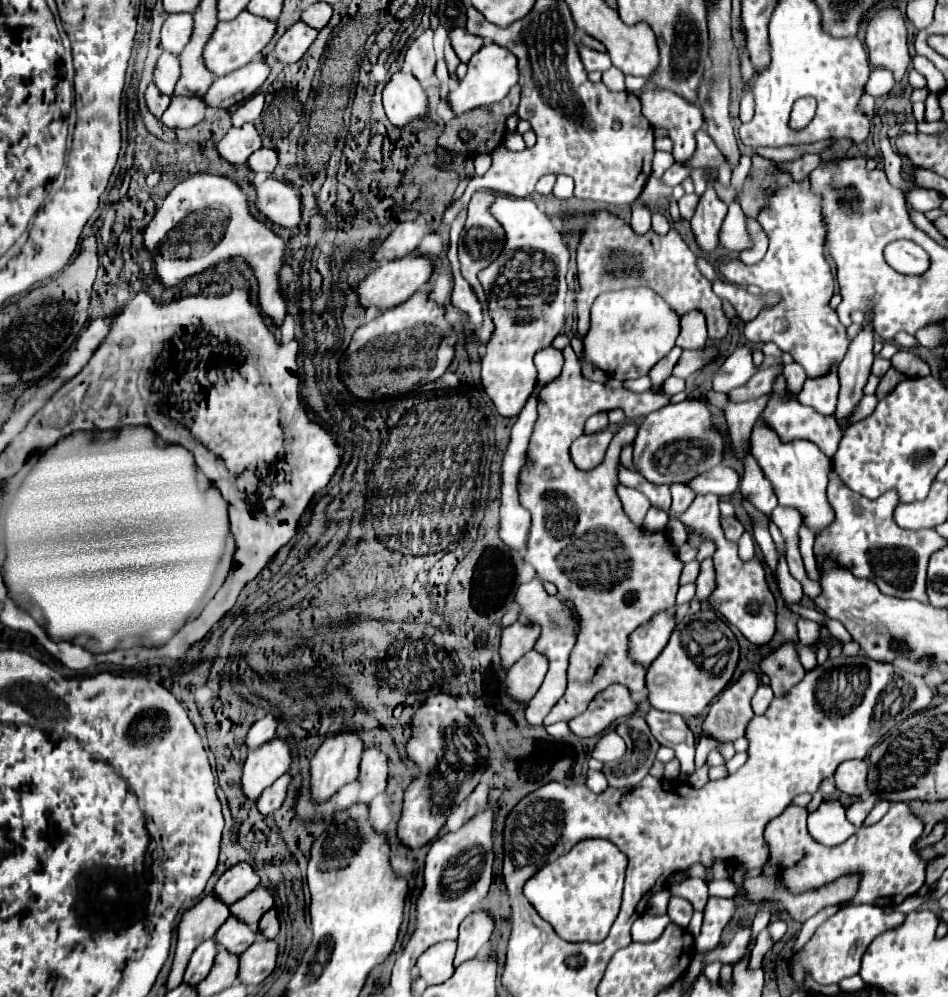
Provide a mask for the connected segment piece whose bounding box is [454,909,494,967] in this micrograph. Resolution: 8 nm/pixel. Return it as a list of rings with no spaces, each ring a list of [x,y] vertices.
[[[478,909],[472,915],[468,915],[460,925],[460,937],[458,937],[458,951],[454,957],[454,967],[460,967],[460,963],[476,957],[478,949],[484,947],[494,931],[494,921],[490,913]]]

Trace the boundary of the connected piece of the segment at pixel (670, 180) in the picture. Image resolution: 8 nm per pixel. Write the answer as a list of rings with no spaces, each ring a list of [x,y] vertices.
[[[674,163],[664,175],[662,175],[662,183],[664,185],[668,185],[668,187],[676,187],[680,181],[684,181],[686,177],[688,177],[688,173],[690,173],[690,169],[688,167],[684,167],[684,165],[680,165],[680,163]]]

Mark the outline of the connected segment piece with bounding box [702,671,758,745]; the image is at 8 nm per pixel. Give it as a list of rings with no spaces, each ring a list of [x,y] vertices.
[[[754,671],[742,673],[716,701],[712,701],[710,711],[702,725],[702,735],[712,737],[718,745],[736,741],[744,735],[748,721],[754,717],[750,701],[758,689],[758,675]]]

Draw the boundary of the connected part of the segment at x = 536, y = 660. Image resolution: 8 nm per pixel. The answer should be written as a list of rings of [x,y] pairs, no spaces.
[[[528,651],[520,661],[516,661],[506,673],[506,693],[516,703],[526,703],[532,699],[546,675],[548,663],[536,653]]]

